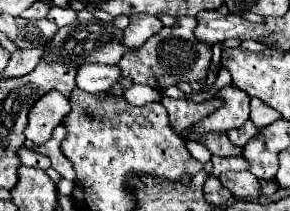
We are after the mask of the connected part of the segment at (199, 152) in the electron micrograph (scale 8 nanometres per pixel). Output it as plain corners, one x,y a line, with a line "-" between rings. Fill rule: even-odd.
188,141
186,143
186,147
189,150
189,153
201,163
205,164
210,161
212,154
205,146
203,146
203,144
194,141

